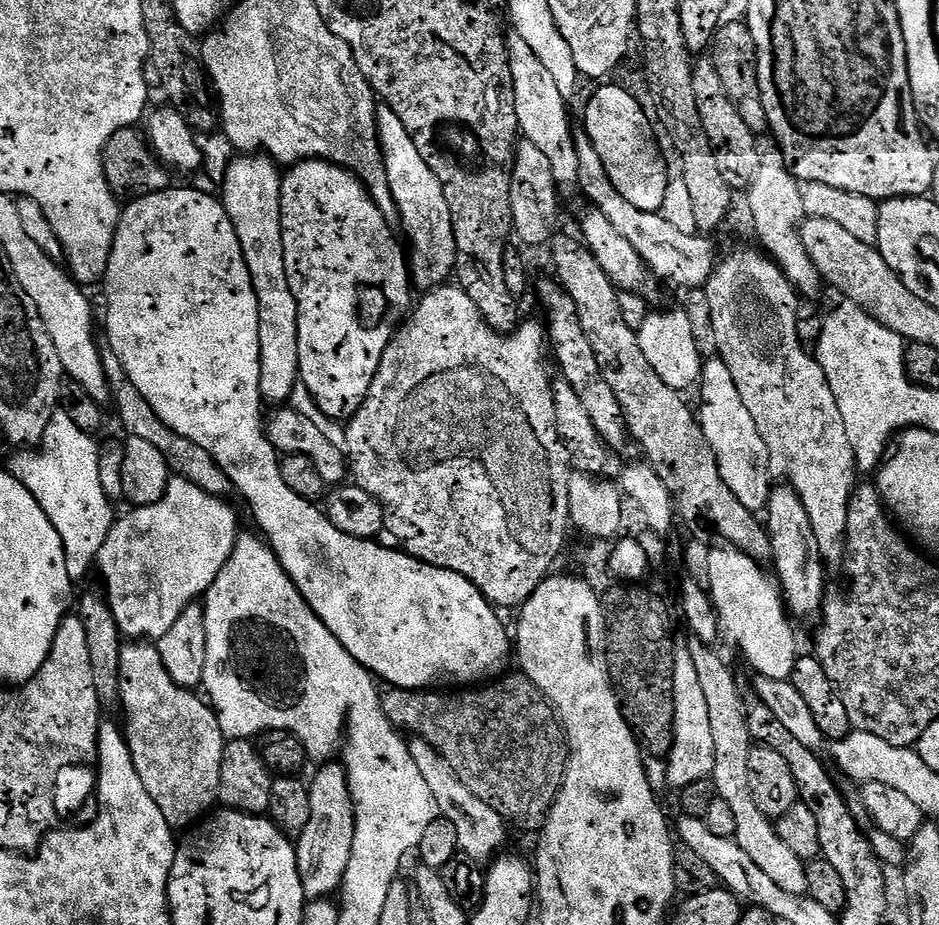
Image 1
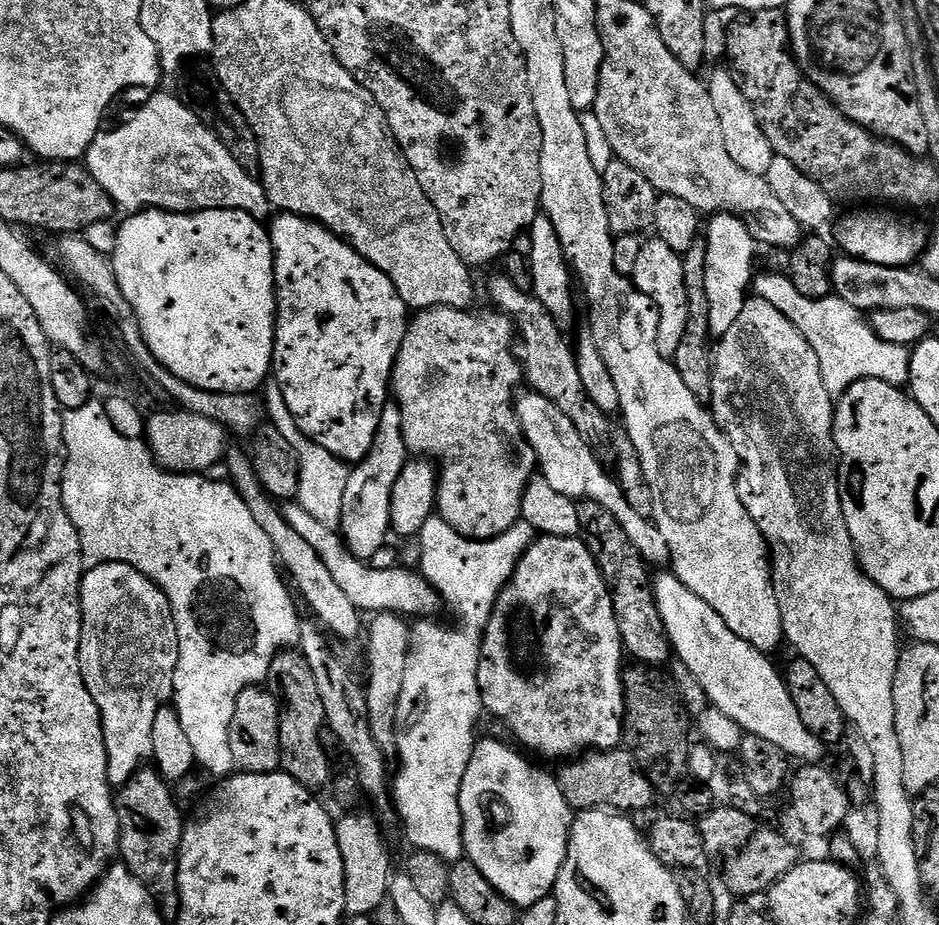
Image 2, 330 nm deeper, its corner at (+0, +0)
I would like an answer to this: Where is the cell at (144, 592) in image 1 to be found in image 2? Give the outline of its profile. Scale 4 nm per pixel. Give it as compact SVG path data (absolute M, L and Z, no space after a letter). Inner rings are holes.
M97 564L89 567L80 584L80 613L82 614L82 638L80 639L80 665L82 678L86 682L86 690L90 690L90 698L100 711L102 730L106 742L106 758L108 759L108 783L113 789L120 789L152 755L152 735L154 734L154 718L158 718L158 710L165 707L173 699L176 686L176 667L178 666L178 630L174 626L174 614L170 610L170 602L166 594L146 574L134 570L129 564Z

